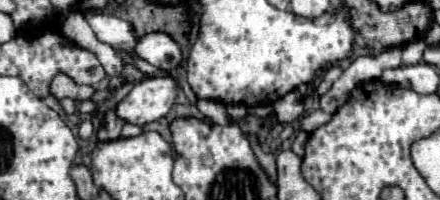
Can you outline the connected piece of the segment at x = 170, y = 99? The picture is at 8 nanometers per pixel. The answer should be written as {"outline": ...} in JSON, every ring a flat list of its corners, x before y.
{"outline":[[145,77,115,105,115,113,125,123,151,123,167,115,177,99,177,91,179,85,171,77]]}

